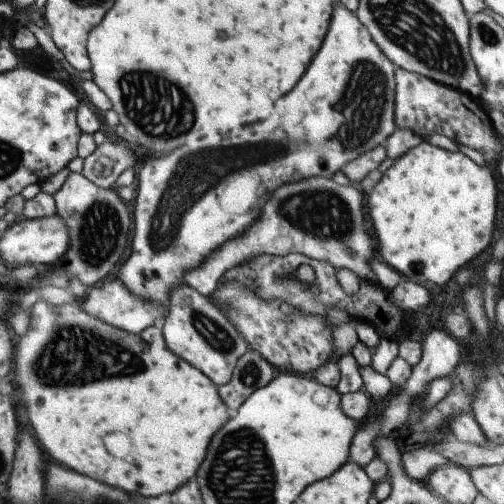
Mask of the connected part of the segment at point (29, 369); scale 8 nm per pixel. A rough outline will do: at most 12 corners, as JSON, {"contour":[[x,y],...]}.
{"contour":[[31,310],[17,386],[43,452],[169,494],[227,422],[169,350]]}

